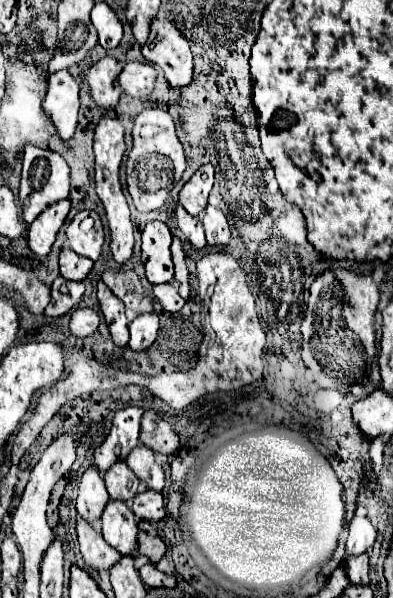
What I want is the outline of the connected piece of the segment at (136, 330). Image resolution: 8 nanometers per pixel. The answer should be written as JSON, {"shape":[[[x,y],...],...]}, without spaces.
{"shape":[[[148,312],[148,314],[140,314],[136,320],[130,322],[130,342],[128,346],[132,350],[146,350],[158,334],[158,314],[156,312]]]}

